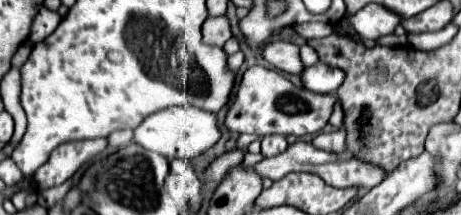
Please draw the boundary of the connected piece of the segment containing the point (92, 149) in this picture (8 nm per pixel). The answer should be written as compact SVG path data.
M105 138L79 140L79 142L67 142L63 146L57 146L53 150L51 158L41 168L37 168L37 172L33 174L37 192L63 184L83 164L95 160L105 148L107 148Z

